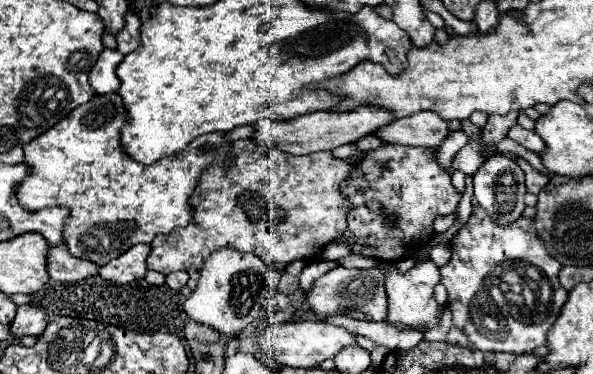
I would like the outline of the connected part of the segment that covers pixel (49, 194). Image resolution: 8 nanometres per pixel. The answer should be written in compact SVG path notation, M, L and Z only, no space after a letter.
M118 94L94 96L90 102L74 108L66 118L52 126L52 130L46 130L40 138L34 138L28 142L28 146L24 146L24 164L30 168L30 172L18 186L20 206L28 212L52 206L68 208L70 216L68 222L64 222L64 240L68 252L76 258L98 262L98 266L108 264L140 242L150 244L158 234L170 234L174 228L188 226L192 218L188 198L192 196L202 170L210 164L224 162L230 152L230 142L224 140L224 134L212 132L194 138L188 144L188 150L144 166L126 156L120 148L120 128L124 126L126 118L128 116Z

